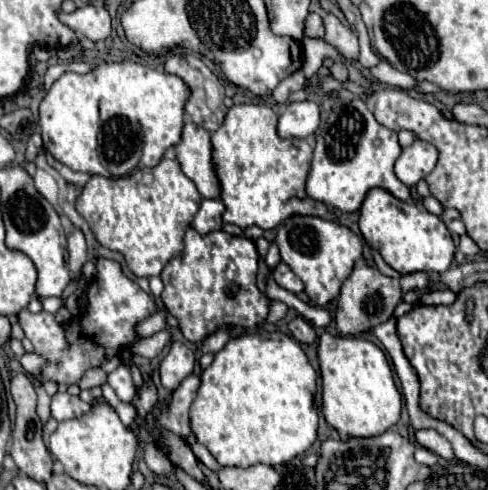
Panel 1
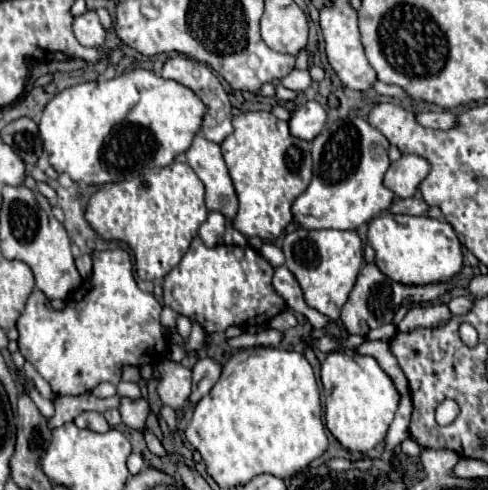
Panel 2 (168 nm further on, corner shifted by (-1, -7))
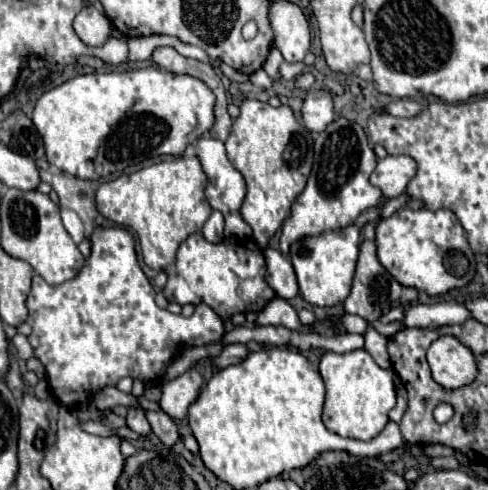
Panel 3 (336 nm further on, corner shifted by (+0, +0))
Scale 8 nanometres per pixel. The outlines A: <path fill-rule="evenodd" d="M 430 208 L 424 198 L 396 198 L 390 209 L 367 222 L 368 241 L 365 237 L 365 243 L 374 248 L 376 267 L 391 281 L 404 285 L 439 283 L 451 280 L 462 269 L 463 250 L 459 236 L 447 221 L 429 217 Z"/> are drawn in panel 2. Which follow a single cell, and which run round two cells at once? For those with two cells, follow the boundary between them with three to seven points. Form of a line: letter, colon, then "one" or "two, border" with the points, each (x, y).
A: two, border (387, 211), (407, 214), (426, 215)

